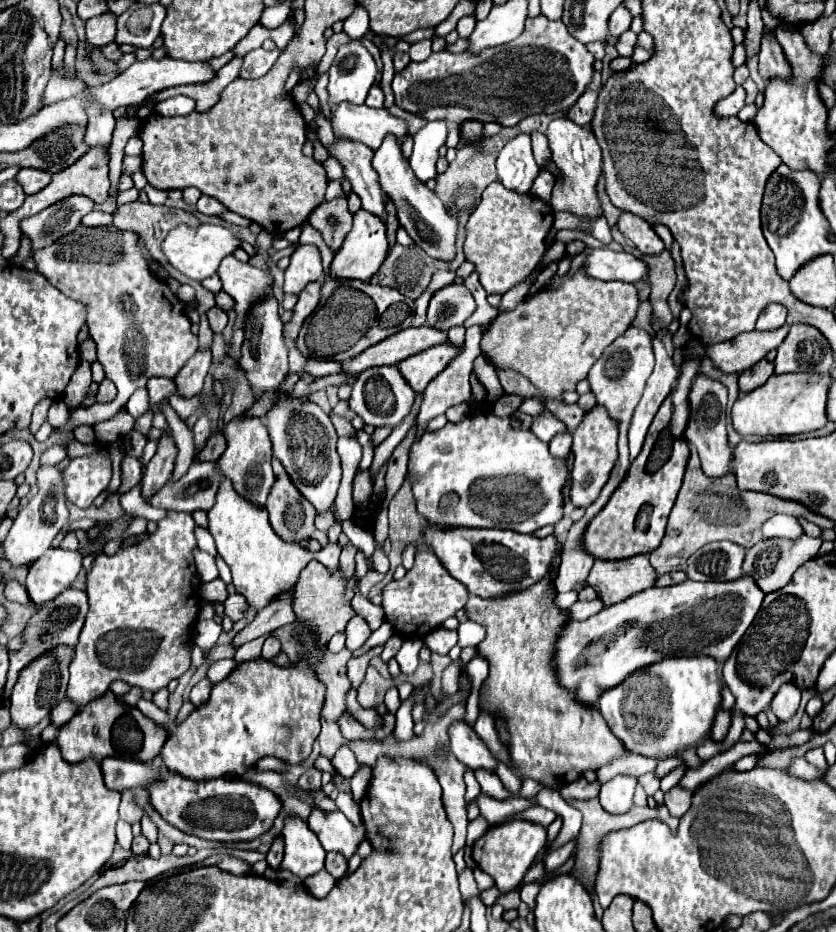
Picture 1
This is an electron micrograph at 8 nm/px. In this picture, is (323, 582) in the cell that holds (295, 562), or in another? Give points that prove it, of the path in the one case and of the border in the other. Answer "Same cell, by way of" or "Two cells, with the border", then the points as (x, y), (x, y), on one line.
Two cells, with the border (293, 594), (295, 586), (299, 581), (300, 573), (305, 569), (305, 566), (307, 566), (307, 564), (309, 564), (310, 561), (314, 560)

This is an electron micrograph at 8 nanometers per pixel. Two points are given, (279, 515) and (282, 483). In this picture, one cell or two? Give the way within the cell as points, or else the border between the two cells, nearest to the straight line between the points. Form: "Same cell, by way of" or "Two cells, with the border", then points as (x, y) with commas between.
Same cell, by way of (282, 500)

